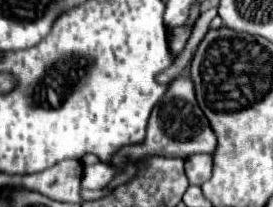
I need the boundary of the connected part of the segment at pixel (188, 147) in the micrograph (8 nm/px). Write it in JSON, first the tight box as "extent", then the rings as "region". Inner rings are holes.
{"extent":[112,74,216,184],"region":[[[182,74],[172,80],[166,94],[152,108],[152,114],[150,114],[148,126],[146,126],[146,142],[136,148],[122,148],[112,158],[112,164],[120,166],[120,162],[122,164],[134,162],[144,154],[186,158],[186,176],[188,176],[190,184],[204,184],[212,176],[212,152],[214,150],[216,150],[216,136],[214,136],[204,112],[196,104],[190,76]],[[198,152],[208,152],[208,154],[198,154]]]}

